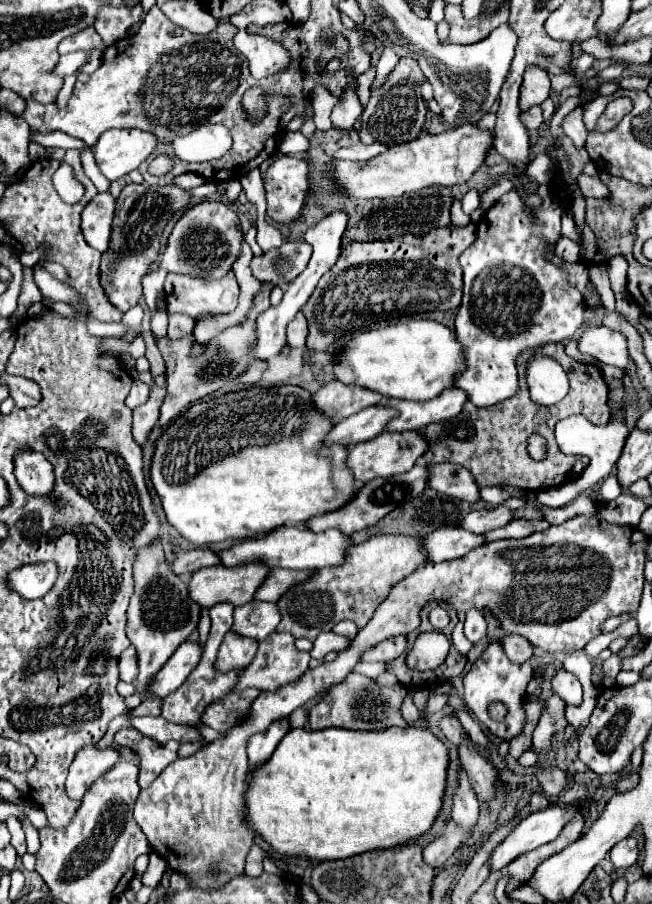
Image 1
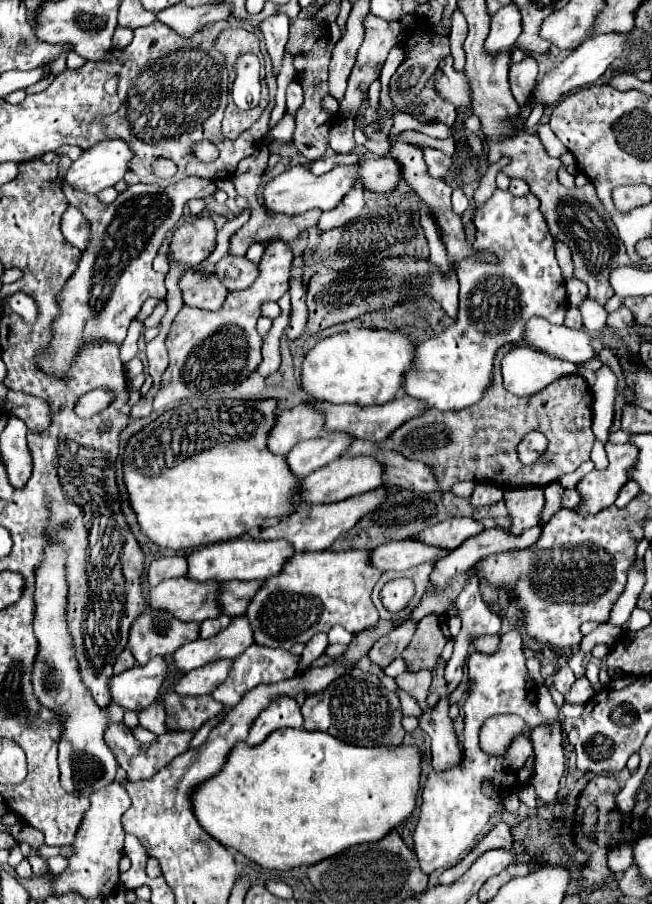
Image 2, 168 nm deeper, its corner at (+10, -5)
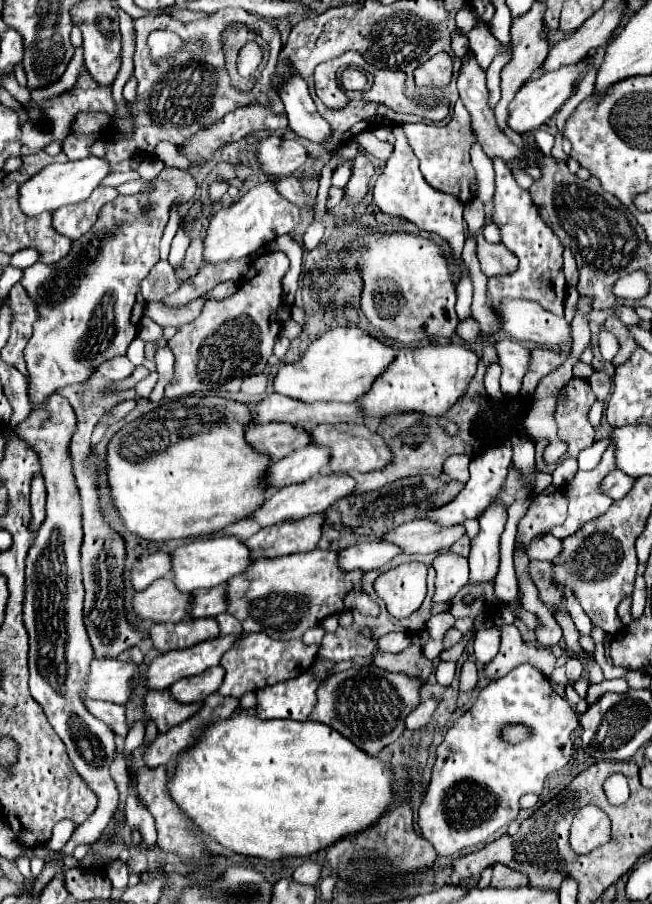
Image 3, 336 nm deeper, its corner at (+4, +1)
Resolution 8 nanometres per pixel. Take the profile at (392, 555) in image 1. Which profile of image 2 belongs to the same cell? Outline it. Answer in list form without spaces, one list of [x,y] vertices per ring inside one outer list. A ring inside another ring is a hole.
[[[318,551],[296,553],[284,569],[266,579],[246,611],[258,645],[290,649],[294,643],[306,643],[316,633],[328,633],[334,625],[358,633],[378,621],[372,607],[372,589],[382,569],[370,565],[370,551]]]

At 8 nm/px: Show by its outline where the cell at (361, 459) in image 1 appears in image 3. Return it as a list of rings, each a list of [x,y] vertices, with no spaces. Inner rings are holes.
[[[316,475],[304,483],[296,483],[296,485],[288,485],[282,487],[280,491],[274,491],[272,495],[268,495],[264,499],[264,503],[248,517],[252,521],[256,521],[260,527],[272,527],[276,523],[282,521],[296,521],[296,519],[304,519],[308,515],[316,515],[326,511],[334,501],[350,495],[356,485],[356,481],[352,477],[338,477],[338,475]]]

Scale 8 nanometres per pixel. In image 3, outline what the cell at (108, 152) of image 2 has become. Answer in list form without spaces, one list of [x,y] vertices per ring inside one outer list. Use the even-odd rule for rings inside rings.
[[[88,157],[80,161],[68,161],[68,163],[52,163],[44,167],[40,173],[30,177],[22,187],[18,195],[20,209],[28,217],[36,217],[44,211],[56,211],[62,205],[72,205],[88,199],[88,195],[100,185],[100,181],[110,173],[110,165],[106,159],[100,157]]]

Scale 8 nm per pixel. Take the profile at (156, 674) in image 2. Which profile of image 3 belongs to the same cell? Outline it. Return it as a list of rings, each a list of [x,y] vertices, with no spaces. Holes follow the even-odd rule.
[[[92,659],[90,673],[84,685],[84,695],[112,703],[126,703],[130,697],[130,677],[136,665],[118,659]]]

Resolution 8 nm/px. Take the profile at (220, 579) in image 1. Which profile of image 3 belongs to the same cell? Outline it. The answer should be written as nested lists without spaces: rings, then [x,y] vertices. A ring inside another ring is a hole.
[[[158,579],[148,589],[134,595],[132,609],[140,621],[178,623],[188,617],[190,595],[176,591],[176,585],[170,579]]]

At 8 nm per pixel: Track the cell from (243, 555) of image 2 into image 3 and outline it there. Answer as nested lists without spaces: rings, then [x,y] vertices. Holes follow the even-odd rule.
[[[228,535],[210,537],[210,539],[186,543],[182,547],[176,547],[174,551],[170,551],[170,557],[172,557],[172,581],[174,581],[176,589],[182,593],[192,593],[202,587],[212,589],[216,585],[222,585],[230,577],[246,571],[246,567],[252,563],[248,547],[232,535],[230,537]]]

